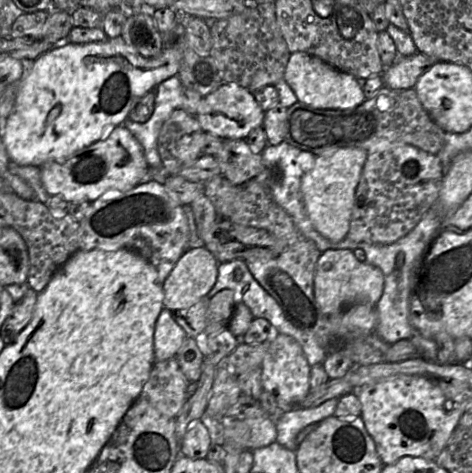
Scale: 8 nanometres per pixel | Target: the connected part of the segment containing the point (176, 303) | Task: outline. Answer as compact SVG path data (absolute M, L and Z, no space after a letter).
M205 246L187 249L162 284L163 308L185 309L204 298L217 281L218 264Z

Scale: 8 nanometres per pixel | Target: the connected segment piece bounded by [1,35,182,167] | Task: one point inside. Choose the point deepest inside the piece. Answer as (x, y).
(71, 96)

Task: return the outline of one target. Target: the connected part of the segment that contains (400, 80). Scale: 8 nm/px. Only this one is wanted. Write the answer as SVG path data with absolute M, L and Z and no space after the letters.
M419 52L414 55L399 57L394 64L385 67L382 72L383 87L392 90L414 88L418 78L437 62L444 61Z

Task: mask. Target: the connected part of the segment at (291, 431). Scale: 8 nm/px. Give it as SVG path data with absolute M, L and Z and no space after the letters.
M331 398L320 405L308 409L291 409L283 413L276 421L276 443L296 451L296 437L306 426L319 423L334 415L339 398Z

